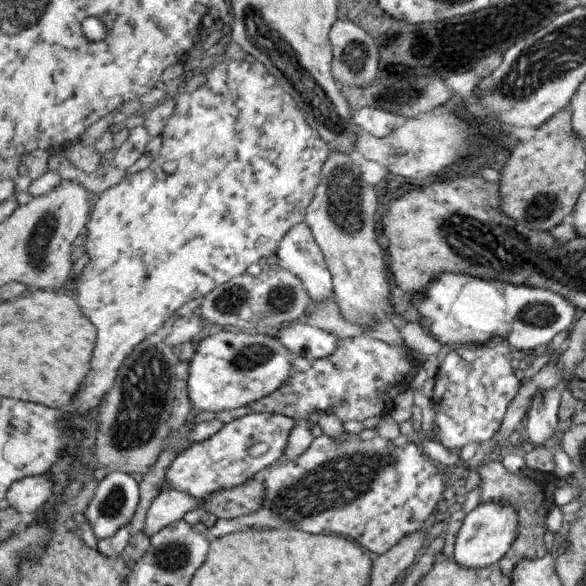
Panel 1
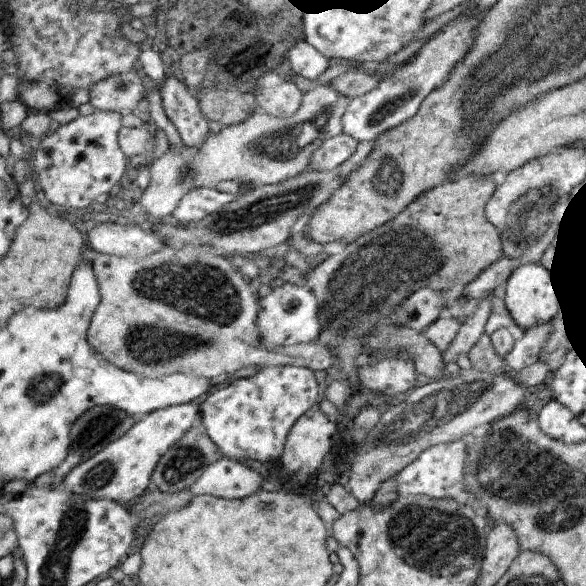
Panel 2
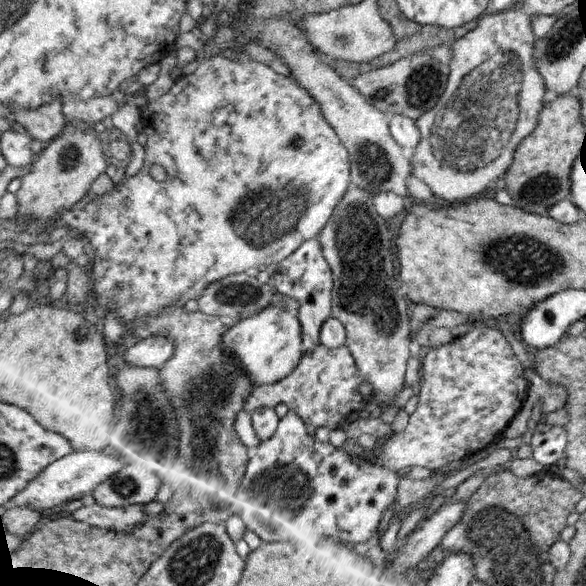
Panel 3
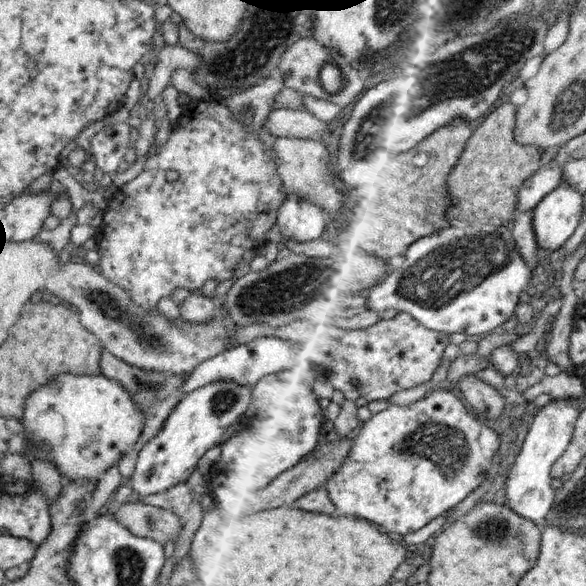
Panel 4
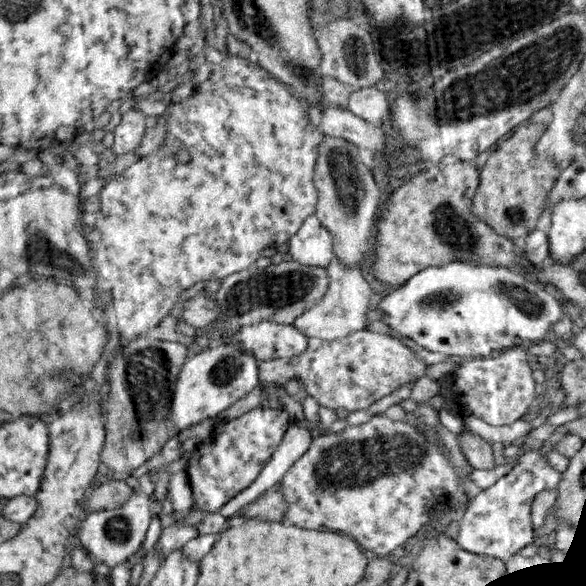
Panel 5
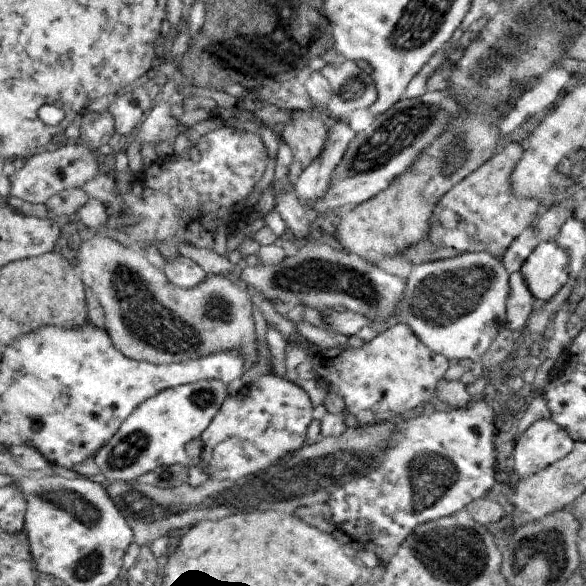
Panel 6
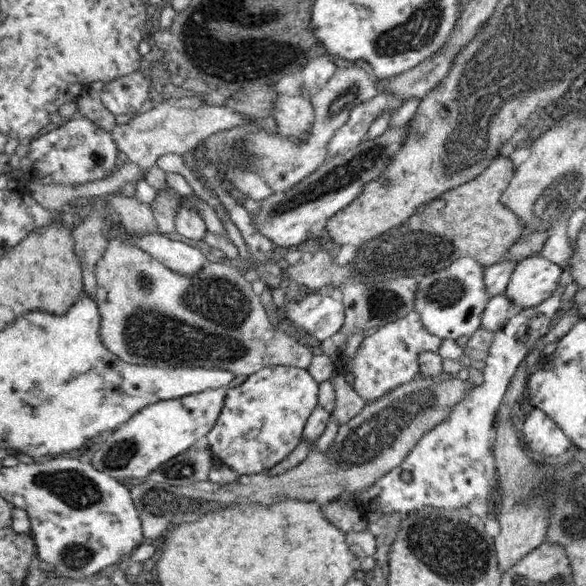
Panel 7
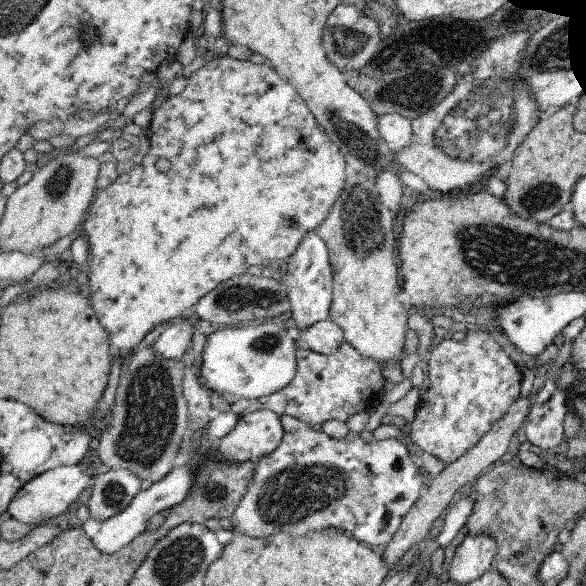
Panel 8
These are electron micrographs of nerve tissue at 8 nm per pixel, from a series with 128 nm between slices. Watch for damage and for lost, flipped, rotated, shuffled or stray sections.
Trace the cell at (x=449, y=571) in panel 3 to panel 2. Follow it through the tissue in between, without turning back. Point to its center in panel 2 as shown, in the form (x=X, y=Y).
(x=558, y=422)

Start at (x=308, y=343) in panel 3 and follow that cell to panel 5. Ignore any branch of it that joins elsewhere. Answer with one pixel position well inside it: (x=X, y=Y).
(x=313, y=246)

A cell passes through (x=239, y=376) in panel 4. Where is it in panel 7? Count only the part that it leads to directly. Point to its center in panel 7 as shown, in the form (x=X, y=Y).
(x=44, y=389)

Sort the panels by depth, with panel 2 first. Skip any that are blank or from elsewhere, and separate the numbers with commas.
2, 7, 6, 4, 5, 1, 8, 3

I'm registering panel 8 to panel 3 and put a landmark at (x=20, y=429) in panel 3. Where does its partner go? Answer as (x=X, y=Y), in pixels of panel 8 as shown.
(x=24, y=429)

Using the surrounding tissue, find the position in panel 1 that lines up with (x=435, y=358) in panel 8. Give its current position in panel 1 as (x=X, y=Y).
(x=439, y=359)

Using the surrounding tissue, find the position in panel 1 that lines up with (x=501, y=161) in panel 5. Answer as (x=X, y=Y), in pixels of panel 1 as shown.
(x=516, y=164)

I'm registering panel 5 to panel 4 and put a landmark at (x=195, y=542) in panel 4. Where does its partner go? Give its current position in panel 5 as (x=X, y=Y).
(x=174, y=526)

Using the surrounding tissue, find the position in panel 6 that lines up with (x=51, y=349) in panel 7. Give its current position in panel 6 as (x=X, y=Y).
(x=55, y=349)

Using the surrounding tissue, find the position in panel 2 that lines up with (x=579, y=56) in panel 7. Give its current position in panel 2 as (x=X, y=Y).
(x=582, y=50)

